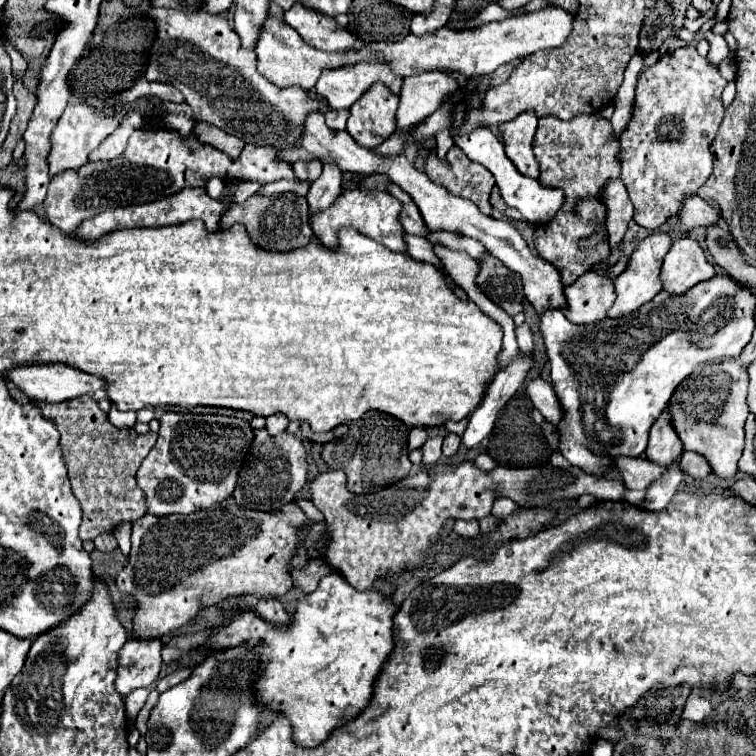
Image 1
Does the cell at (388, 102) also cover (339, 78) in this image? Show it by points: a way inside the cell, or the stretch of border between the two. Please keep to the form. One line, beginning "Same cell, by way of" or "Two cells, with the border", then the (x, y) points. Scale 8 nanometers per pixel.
Two cells, with the border (349, 109), (379, 82), (383, 83), (383, 86), (389, 87), (394, 92), (394, 95), (399, 96)

